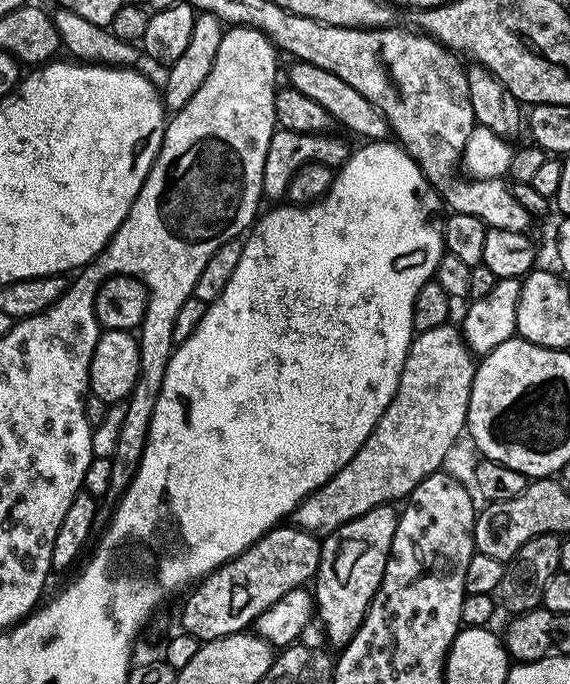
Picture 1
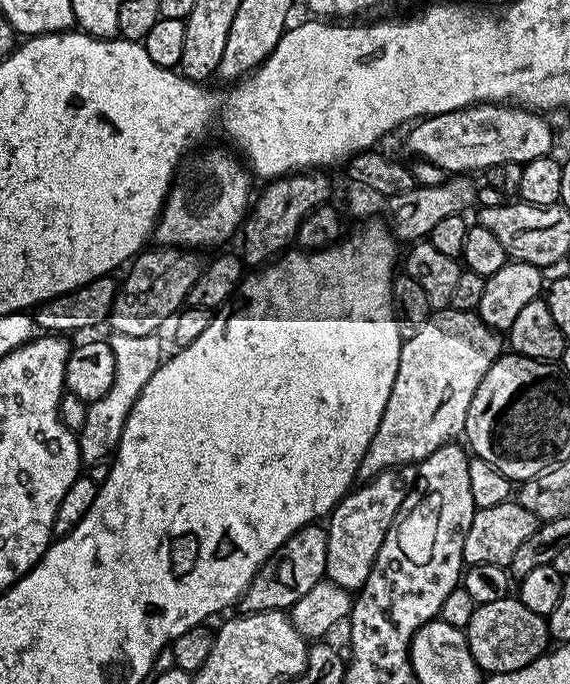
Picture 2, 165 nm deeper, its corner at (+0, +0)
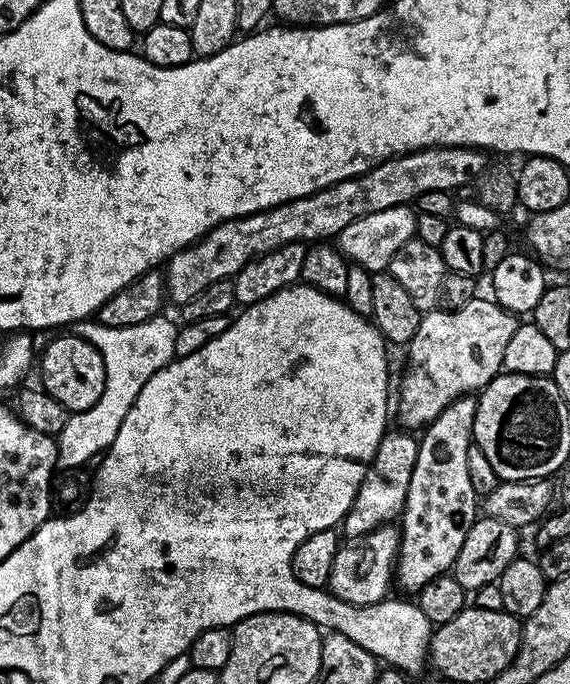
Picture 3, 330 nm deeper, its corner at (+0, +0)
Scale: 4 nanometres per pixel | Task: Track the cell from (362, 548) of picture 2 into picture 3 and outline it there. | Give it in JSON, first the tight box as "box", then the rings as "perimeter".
{"box":[342,431,420,538],"perimeter":[[[385,431],[378,442],[378,450],[370,461],[366,474],[360,478],[358,494],[354,502],[347,505],[342,521],[345,537],[348,535],[348,538],[363,538],[369,532],[391,525],[404,511],[410,490],[410,478],[414,474],[414,462],[418,462],[420,442],[411,431],[392,431]]]}

